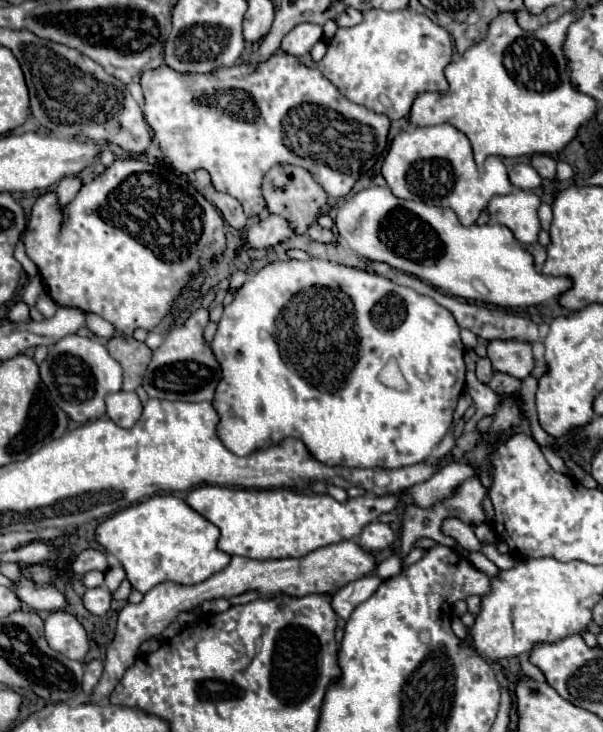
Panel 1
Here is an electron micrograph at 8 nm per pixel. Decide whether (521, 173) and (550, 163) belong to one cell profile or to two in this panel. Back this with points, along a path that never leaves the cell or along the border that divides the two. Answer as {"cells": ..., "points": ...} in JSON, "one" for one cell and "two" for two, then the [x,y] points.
{"cells":"two","points":[[527,160],[530,163],[530,166],[532,166],[532,168],[536,170],[536,172],[540,174],[540,176],[543,179]]}

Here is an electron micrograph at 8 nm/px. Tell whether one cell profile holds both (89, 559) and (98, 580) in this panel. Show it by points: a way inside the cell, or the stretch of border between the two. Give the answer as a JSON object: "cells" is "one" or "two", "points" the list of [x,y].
{"cells":"two","points":[[81,578],[84,574],[87,574],[92,570],[99,570],[100,572],[104,573]]}

